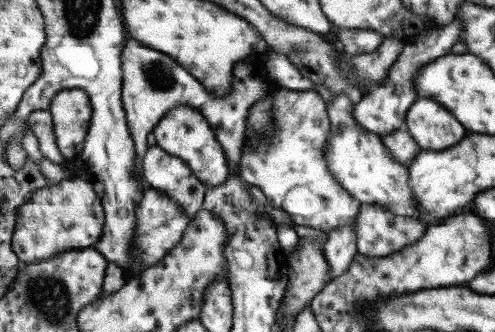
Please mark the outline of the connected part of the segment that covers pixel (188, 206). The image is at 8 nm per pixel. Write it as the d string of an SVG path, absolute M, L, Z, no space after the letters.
M162 147L146 148L142 161L142 177L153 190L158 190L178 202L180 209L192 220L201 209L207 188L190 171L190 167Z

